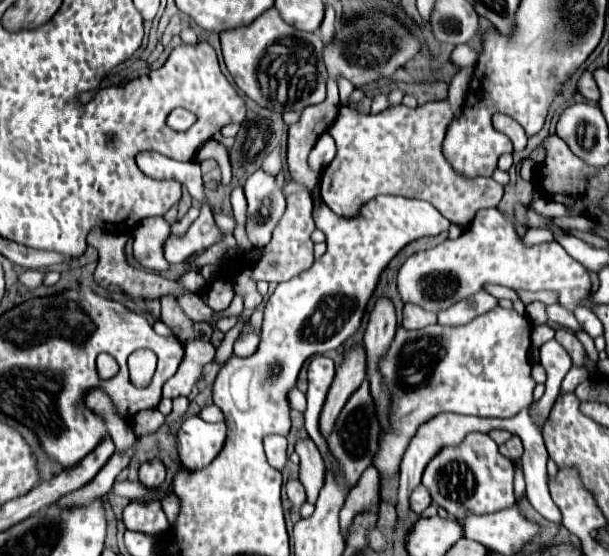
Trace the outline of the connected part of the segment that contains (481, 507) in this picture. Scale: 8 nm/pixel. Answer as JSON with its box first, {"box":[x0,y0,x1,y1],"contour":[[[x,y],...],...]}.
{"box":[422,433,514,517],"contour":[[[468,433],[460,445],[444,447],[428,463],[422,485],[430,491],[432,501],[444,507],[452,517],[486,515],[510,507],[514,499],[514,463],[500,455],[498,445],[484,433]]]}

